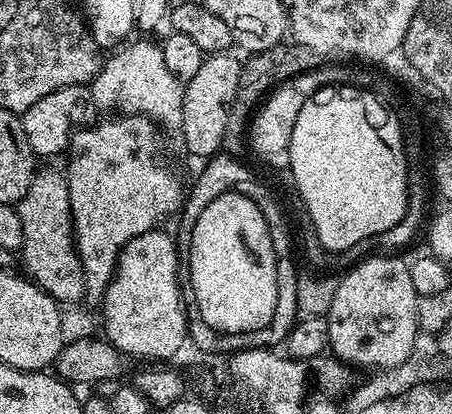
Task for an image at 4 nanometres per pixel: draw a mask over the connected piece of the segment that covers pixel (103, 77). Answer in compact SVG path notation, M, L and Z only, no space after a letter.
M141 40L139 42L132 41L131 43L128 43L127 45L124 45L123 47L120 47L117 51L114 51L110 56L112 56L110 59L109 57L102 63L102 68L100 70L100 74L96 76L96 78L93 80L93 83L90 84L90 96L93 99L94 105L98 108L113 108L109 110L114 110L120 113L123 113L124 115L137 115L137 116L145 116L149 118L152 122L155 124L162 126L164 128L173 128L173 130L180 129L181 122L182 122L182 110L183 110L183 94L185 93L184 89L184 81L181 81L171 72L168 70L167 66L164 65L164 59L162 50L160 48L160 45L158 43L151 43L147 42L145 40Z

